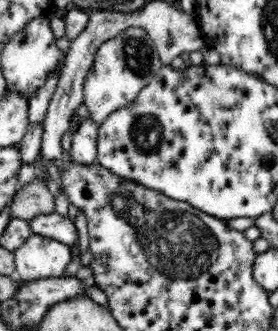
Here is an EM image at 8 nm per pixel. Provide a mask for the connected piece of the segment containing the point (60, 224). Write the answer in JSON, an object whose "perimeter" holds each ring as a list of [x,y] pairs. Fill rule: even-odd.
{"perimeter":[[[55,212],[40,214],[30,218],[28,223],[32,234],[53,238],[69,246],[77,243],[75,225],[69,221],[67,215],[61,216]]]}

